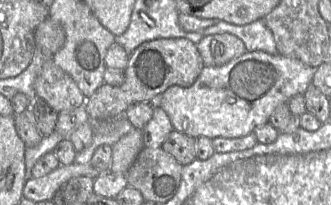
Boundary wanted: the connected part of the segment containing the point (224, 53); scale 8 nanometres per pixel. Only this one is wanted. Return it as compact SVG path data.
M230 33L207 35L197 44L205 66L220 67L247 52L244 42Z

